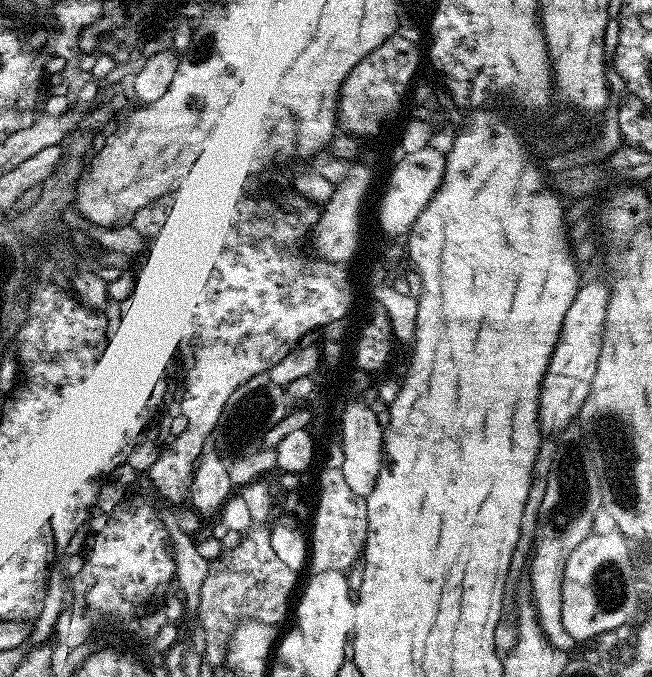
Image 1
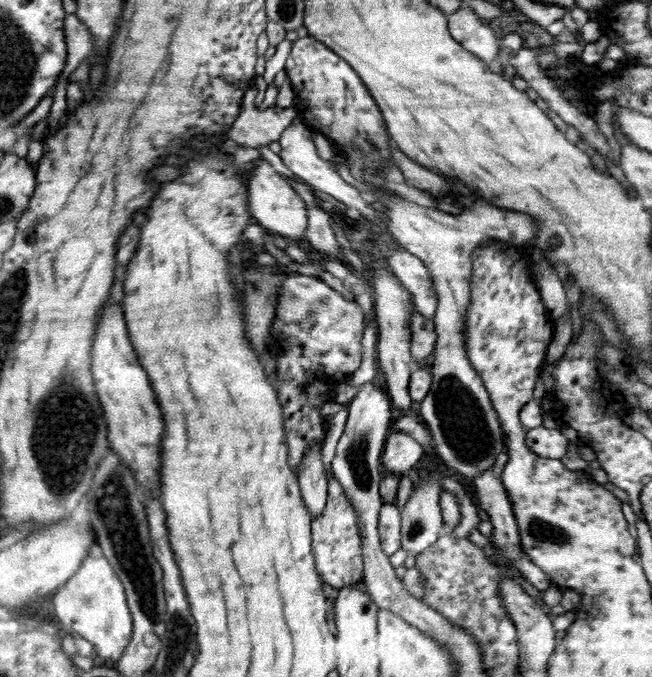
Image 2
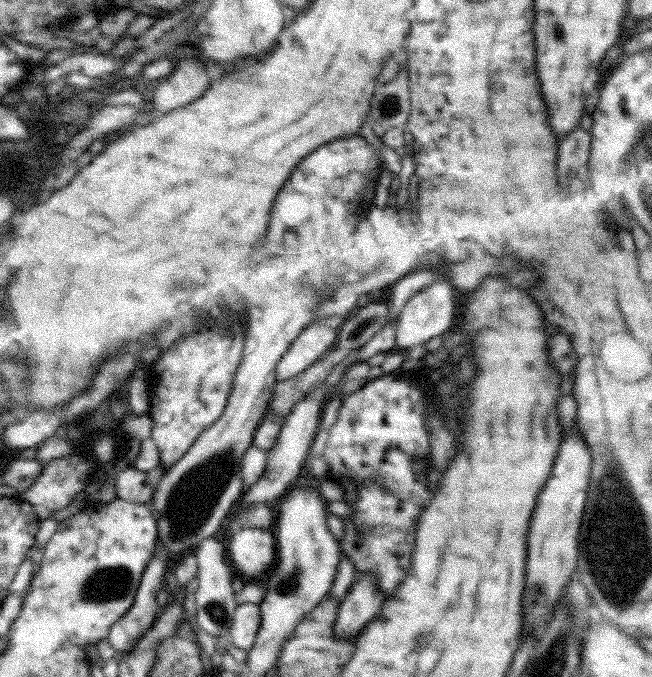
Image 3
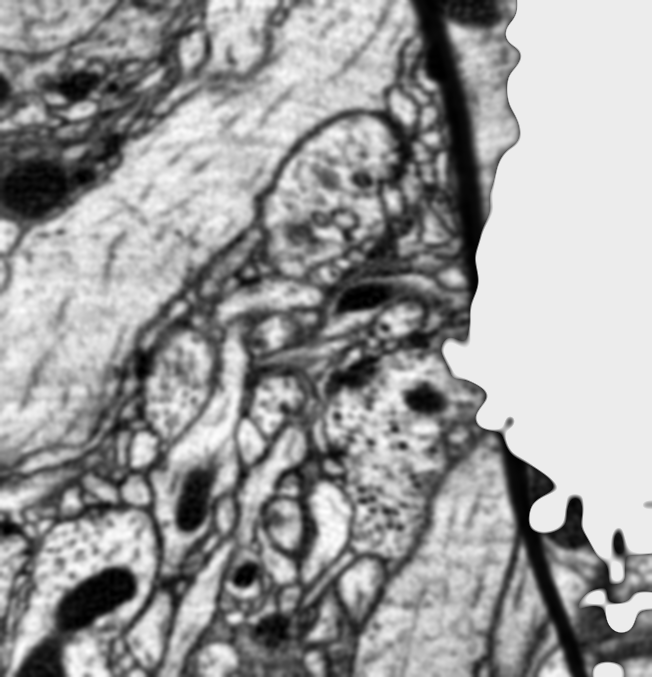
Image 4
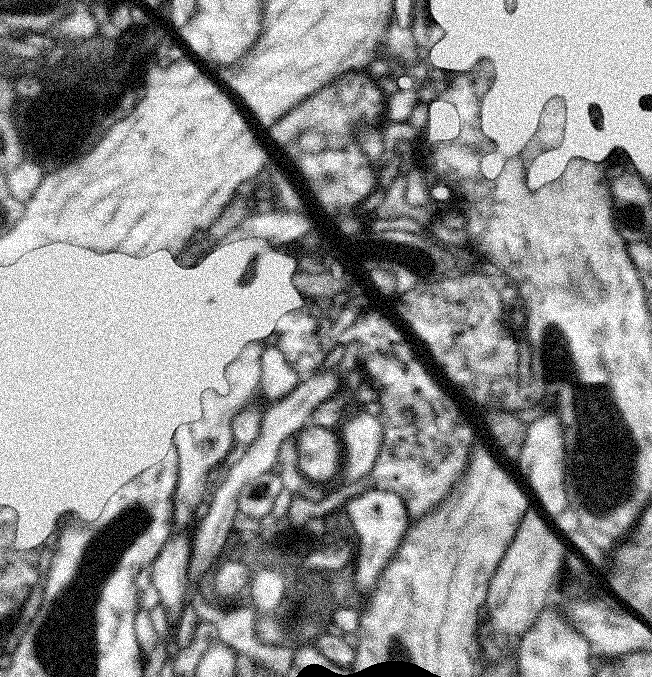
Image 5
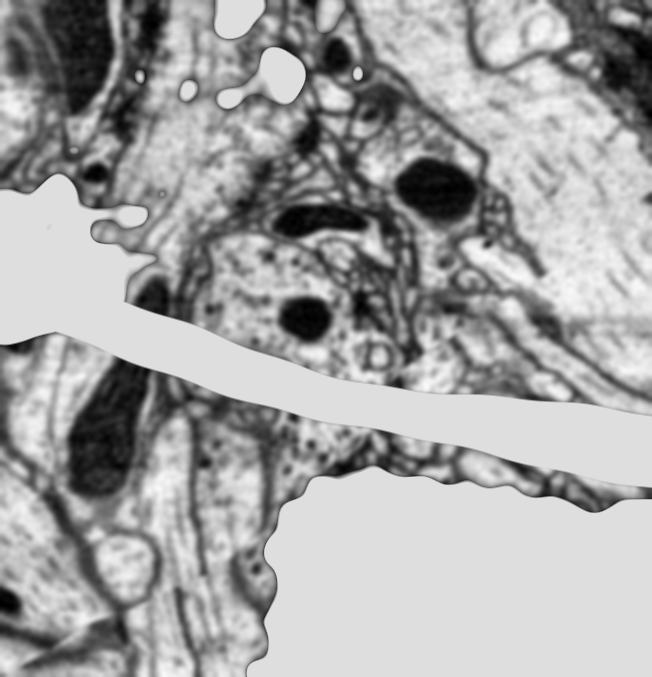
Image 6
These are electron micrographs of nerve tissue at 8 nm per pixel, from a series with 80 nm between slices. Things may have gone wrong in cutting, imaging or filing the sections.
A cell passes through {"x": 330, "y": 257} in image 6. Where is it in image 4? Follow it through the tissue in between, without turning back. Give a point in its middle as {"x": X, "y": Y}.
{"x": 397, "y": 323}

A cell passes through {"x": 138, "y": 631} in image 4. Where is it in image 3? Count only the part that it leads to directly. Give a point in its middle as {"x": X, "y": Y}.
{"x": 124, "y": 637}

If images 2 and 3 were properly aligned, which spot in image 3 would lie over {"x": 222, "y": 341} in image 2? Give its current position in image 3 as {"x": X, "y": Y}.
{"x": 469, "y": 455}

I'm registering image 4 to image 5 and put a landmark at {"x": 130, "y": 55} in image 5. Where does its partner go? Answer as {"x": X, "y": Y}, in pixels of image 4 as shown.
{"x": 103, "y": 135}

